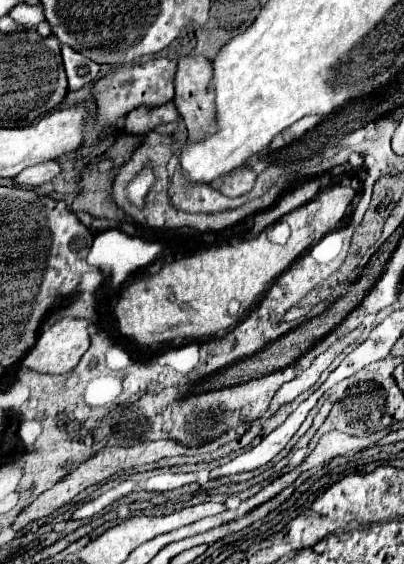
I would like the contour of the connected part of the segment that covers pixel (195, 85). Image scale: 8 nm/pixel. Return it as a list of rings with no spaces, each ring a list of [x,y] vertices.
[[[182,55],[178,59],[178,71],[176,71],[176,77],[174,77],[174,99],[172,103],[176,105],[178,113],[182,115],[184,119],[184,125],[188,129],[188,135],[190,139],[200,139],[200,135],[212,131],[212,119],[214,119],[214,107],[212,107],[212,93],[208,91],[208,83],[212,79],[212,63],[198,55]]]

